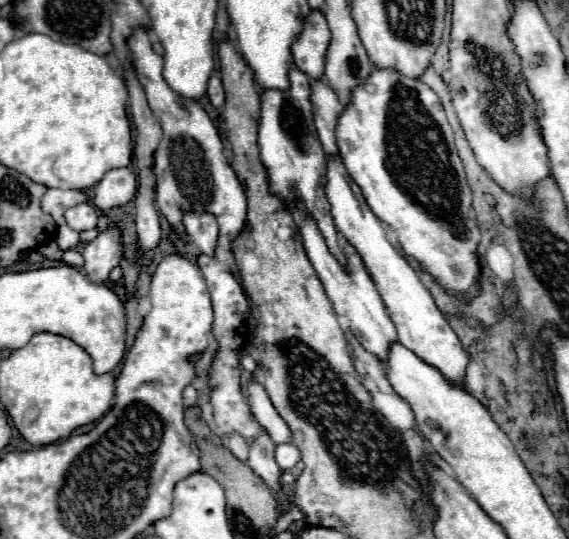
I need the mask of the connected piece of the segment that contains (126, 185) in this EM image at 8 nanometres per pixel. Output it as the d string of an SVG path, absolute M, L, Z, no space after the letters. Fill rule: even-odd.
M131 168L109 170L103 180L95 186L93 204L99 210L109 210L115 206L125 206L135 198L137 174Z

